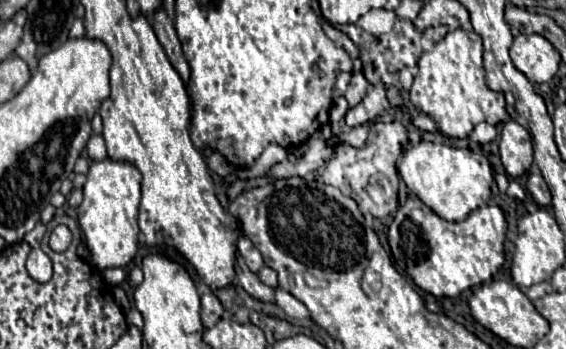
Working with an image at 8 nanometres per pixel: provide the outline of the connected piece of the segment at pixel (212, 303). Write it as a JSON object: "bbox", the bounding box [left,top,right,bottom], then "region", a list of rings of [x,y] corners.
{"bbox":[201,294,225,328],"region":[[[215,294],[201,296],[201,322],[205,328],[213,328],[225,316],[225,308]]]}

